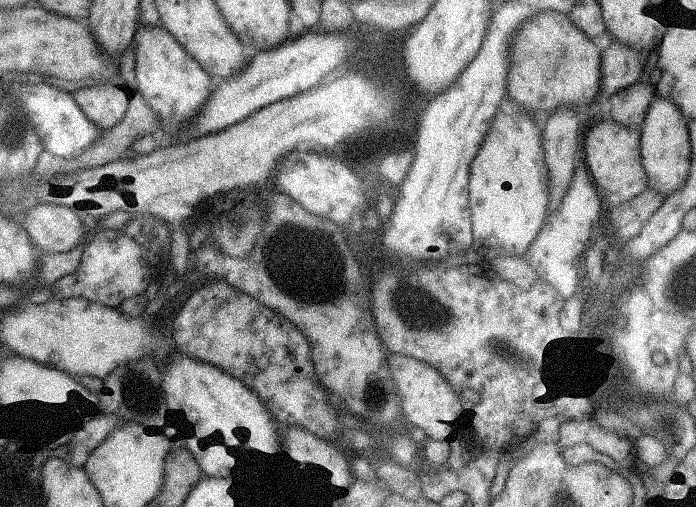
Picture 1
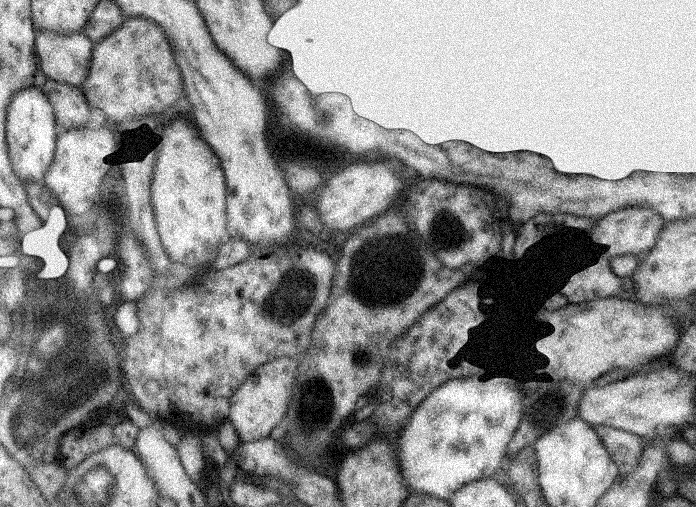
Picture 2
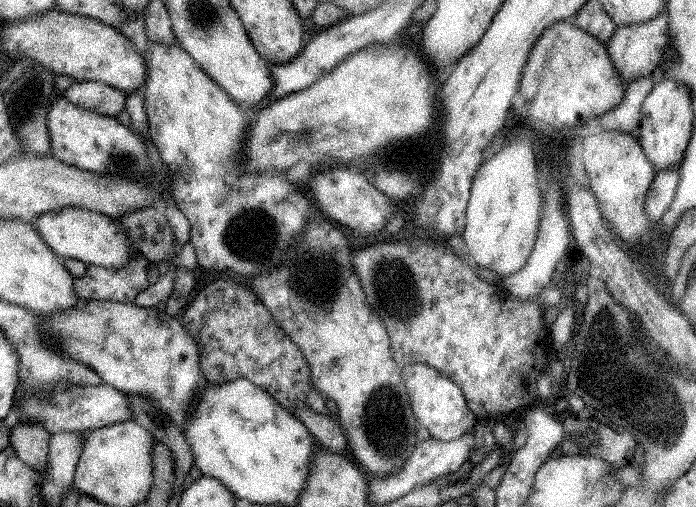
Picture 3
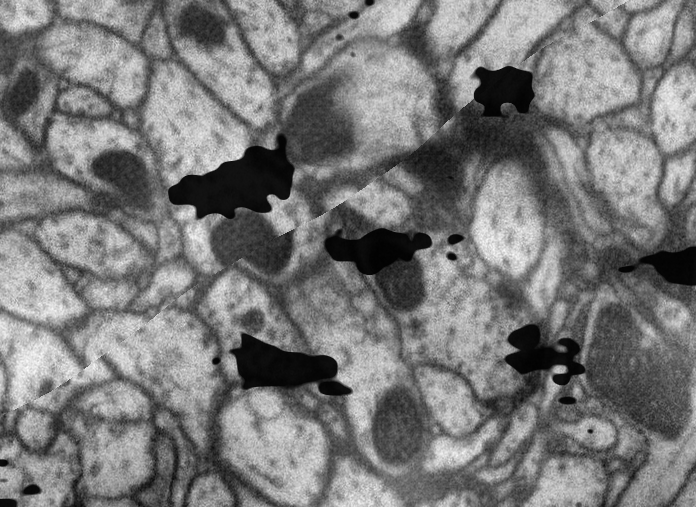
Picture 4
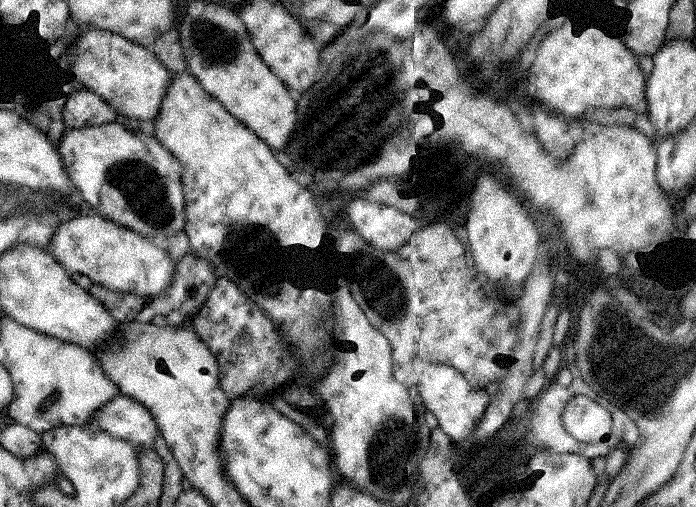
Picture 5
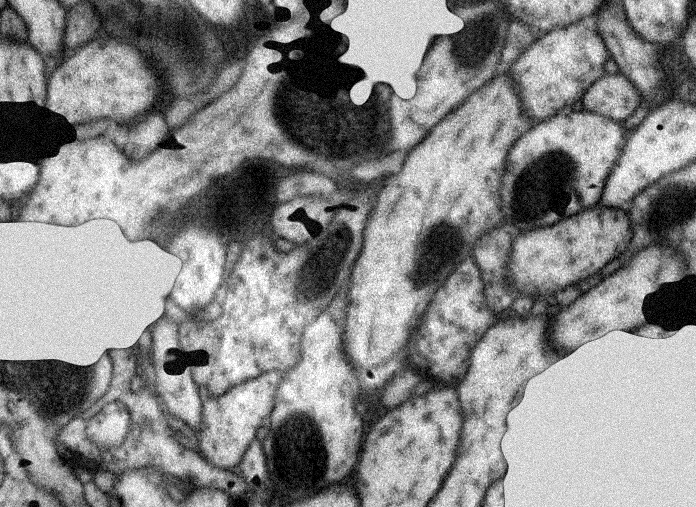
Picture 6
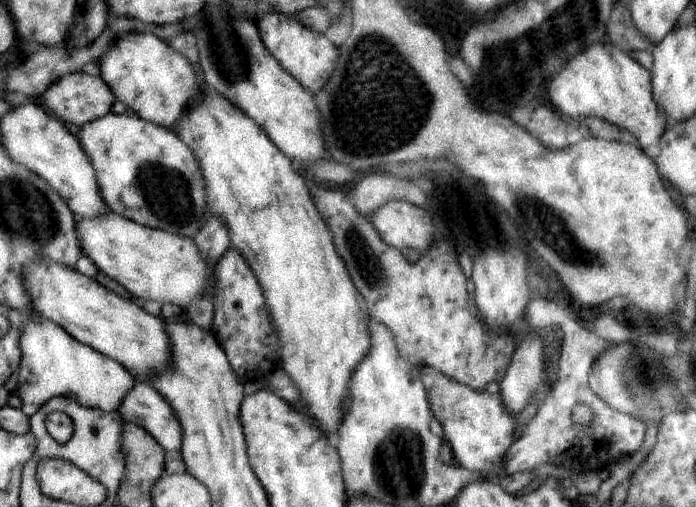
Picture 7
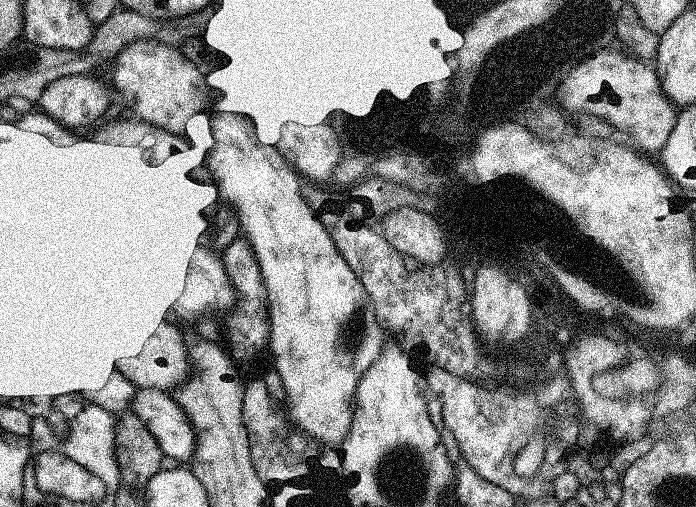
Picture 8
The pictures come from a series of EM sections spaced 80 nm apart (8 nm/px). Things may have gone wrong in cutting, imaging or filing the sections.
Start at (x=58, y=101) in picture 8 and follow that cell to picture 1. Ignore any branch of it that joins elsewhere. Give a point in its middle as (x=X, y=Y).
(x=105, y=104)

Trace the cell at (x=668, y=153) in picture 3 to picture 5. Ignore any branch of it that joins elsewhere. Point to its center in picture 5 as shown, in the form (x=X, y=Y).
(x=676, y=87)

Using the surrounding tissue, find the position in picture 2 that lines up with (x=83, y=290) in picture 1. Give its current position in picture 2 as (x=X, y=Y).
(x=612, y=290)

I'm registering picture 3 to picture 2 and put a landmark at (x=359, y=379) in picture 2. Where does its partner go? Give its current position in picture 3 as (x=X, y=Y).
(x=336, y=379)

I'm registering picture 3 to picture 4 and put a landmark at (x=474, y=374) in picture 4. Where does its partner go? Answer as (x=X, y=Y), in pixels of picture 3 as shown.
(x=466, y=379)

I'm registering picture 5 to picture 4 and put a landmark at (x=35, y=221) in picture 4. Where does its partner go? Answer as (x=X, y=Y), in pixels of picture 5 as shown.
(x=42, y=229)

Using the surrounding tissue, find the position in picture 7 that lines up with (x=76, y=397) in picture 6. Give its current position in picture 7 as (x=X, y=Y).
(x=619, y=397)

